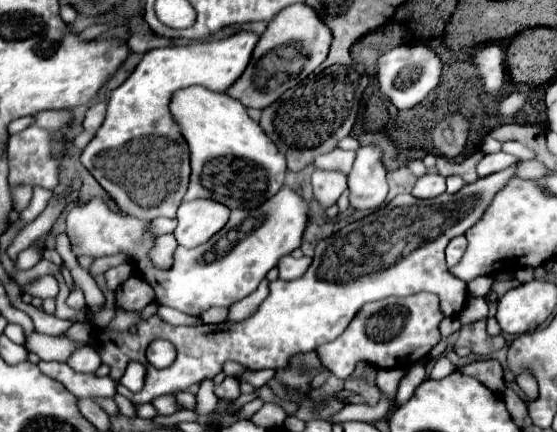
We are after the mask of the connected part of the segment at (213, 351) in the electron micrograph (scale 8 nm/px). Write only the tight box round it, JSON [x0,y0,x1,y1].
[95,165,517,403]

